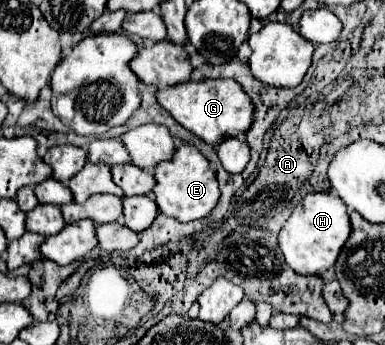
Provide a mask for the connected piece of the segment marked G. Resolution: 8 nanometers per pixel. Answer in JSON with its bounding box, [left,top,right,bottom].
[157,78,253,146]

